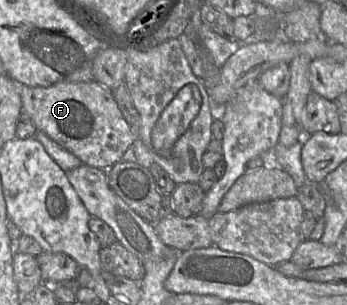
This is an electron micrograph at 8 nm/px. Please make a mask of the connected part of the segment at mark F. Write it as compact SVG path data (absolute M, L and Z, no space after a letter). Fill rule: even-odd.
M61 81L50 87L21 86L21 100L23 111L30 117L36 129L70 151L82 164L108 170L122 160L124 152L138 138L132 133L128 122L120 111L112 95L112 90L96 81Z

